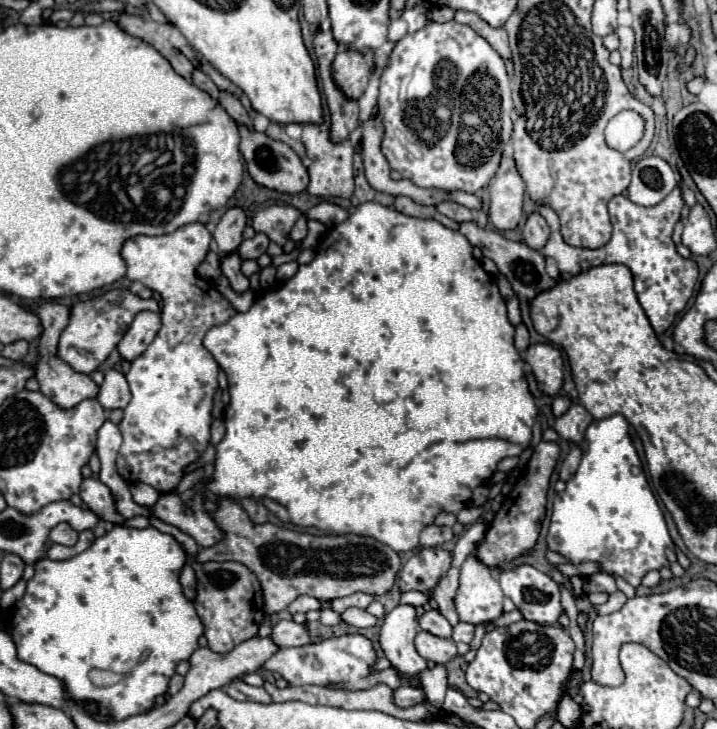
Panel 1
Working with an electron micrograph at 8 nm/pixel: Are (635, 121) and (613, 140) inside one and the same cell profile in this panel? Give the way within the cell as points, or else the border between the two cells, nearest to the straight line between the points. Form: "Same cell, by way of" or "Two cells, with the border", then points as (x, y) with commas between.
Same cell, by way of (624, 132)

